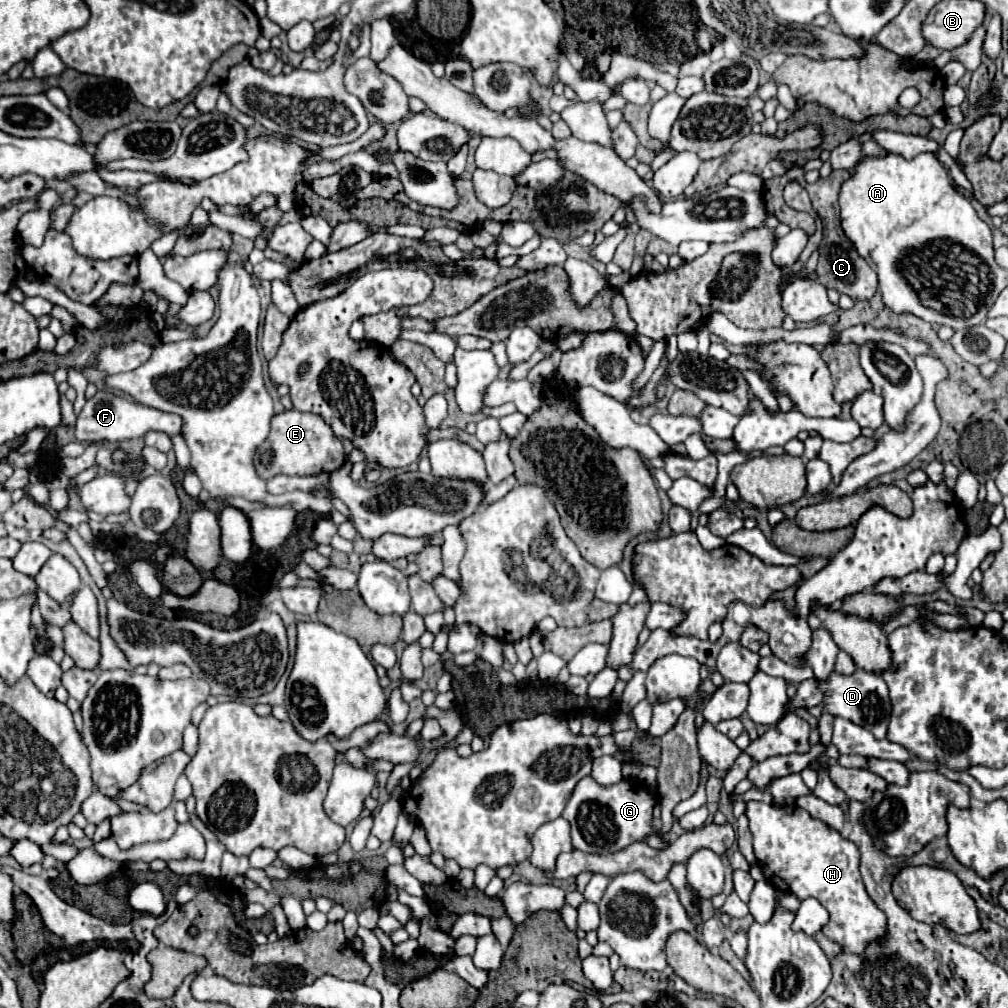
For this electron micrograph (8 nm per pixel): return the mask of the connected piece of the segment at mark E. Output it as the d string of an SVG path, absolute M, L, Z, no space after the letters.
M297 409L283 411L271 419L271 433L265 443L255 451L253 467L261 479L271 479L277 473L285 475L313 475L331 473L347 461L343 443L333 435L331 427L315 413L303 413Z

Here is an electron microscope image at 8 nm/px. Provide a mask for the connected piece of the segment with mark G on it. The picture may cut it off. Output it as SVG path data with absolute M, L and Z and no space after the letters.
M583 777L571 795L563 817L571 823L575 849L585 853L615 853L625 849L629 843L641 841L651 833L659 833L659 813L659 801L639 781L621 781L617 785L601 787L593 777Z

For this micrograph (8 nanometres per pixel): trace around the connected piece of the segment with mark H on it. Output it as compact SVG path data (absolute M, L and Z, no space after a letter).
M749 801L745 815L749 817L749 829L753 833L753 853L763 869L765 879L785 893L793 893L799 899L815 897L827 911L829 923L823 927L823 933L837 941L849 953L863 953L867 943L879 939L885 933L885 913L869 899L865 885L859 873L859 849L849 839L843 839L831 827L825 827L819 819L813 819L805 809L795 805L767 805L761 801Z

